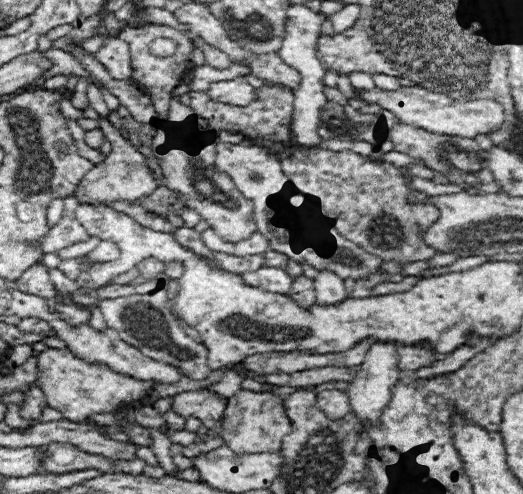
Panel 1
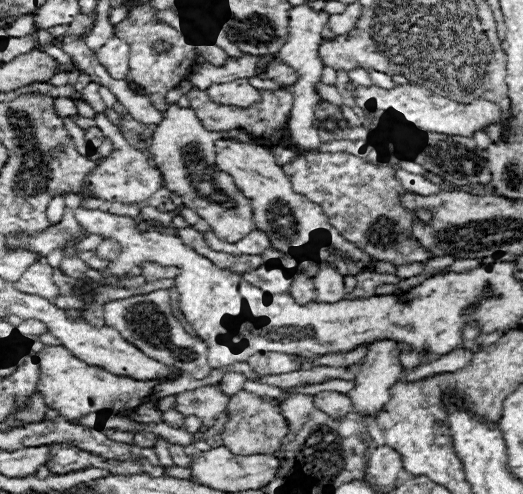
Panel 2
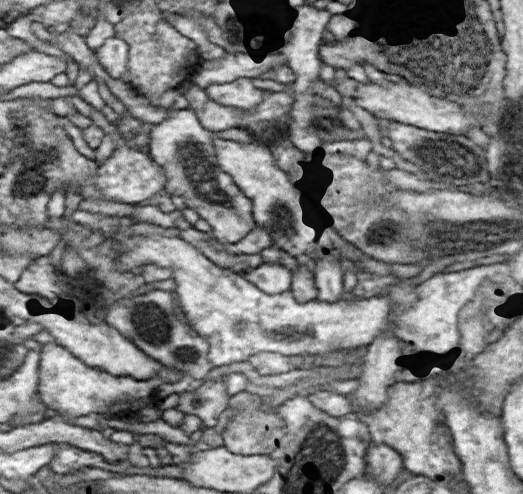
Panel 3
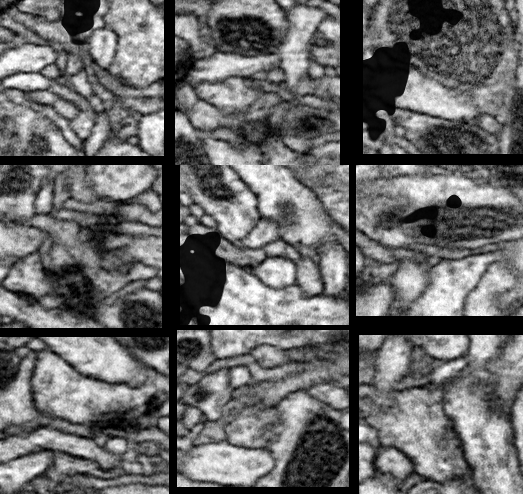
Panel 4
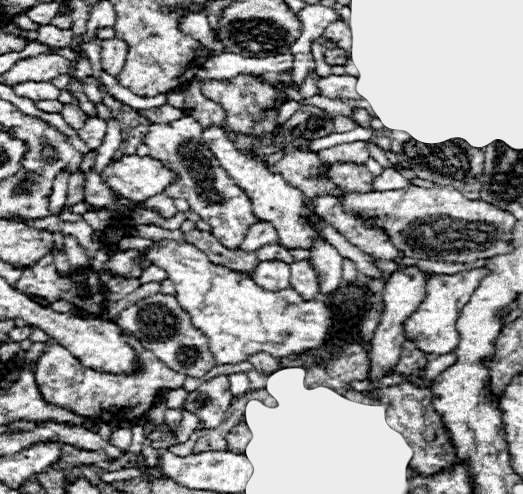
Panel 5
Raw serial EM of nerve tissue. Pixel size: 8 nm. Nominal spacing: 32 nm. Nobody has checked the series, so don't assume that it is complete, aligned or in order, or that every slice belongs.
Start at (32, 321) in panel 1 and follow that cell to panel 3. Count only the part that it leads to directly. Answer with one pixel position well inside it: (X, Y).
(29, 329)

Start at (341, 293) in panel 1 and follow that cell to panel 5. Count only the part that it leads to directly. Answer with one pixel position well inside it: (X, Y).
(328, 262)

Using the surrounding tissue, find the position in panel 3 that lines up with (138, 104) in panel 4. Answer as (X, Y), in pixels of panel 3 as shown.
(149, 113)

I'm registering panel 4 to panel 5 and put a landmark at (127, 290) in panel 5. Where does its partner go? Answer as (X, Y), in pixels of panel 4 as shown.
(114, 288)

